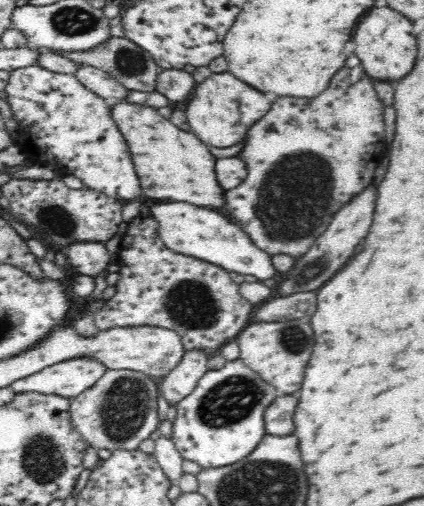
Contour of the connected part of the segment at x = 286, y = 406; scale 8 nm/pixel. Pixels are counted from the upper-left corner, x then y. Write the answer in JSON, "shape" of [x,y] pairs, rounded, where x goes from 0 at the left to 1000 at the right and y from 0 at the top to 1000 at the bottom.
{"shape":[[[686,781],[653,785],[625,806],[625,856],[649,862],[691,856],[691,816],[700,808],[700,789]]]}

